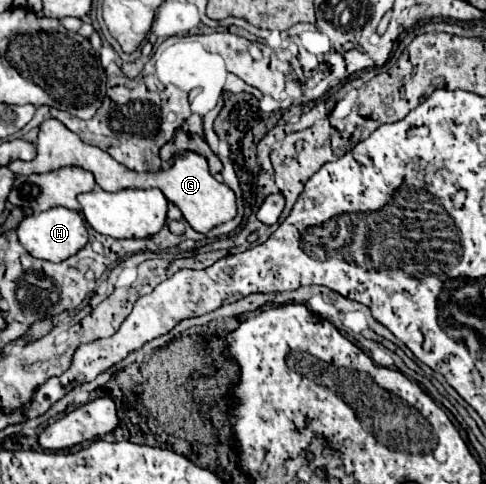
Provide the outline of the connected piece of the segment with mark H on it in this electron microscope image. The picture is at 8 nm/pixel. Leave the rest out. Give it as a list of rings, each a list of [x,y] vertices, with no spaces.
[[[53,207],[49,211],[33,213],[33,215],[25,217],[17,227],[17,235],[19,235],[21,245],[33,257],[45,259],[45,261],[51,261],[51,263],[61,263],[61,261],[73,257],[89,241],[87,239],[87,225],[85,225],[81,213],[65,209],[65,207]]]

